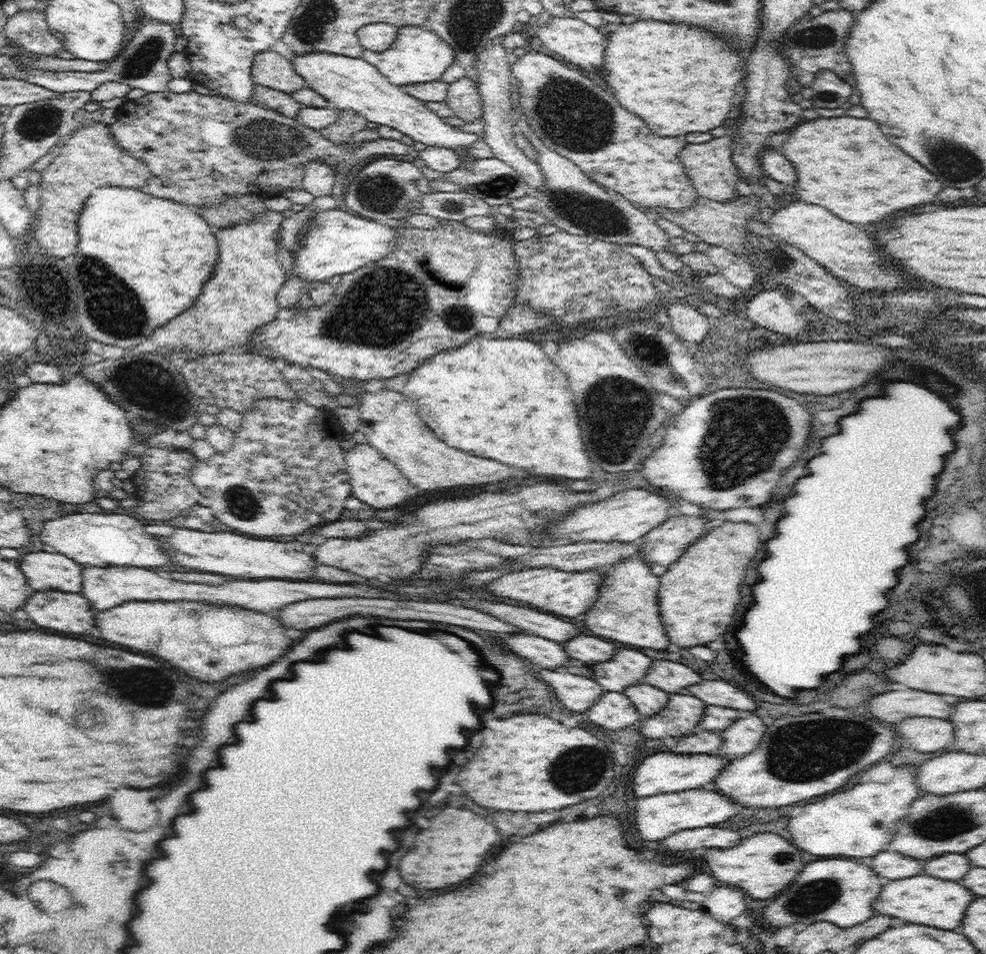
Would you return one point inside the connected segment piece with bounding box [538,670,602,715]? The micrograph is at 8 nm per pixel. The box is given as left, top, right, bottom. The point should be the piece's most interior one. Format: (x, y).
(577, 693)

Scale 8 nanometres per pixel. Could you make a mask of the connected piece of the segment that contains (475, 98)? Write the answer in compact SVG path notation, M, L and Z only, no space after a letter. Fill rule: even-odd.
M467 76L449 84L446 105L454 111L454 116L464 122L483 118L483 100L476 83Z

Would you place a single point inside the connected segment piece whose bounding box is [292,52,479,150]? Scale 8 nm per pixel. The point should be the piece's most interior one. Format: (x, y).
(351, 84)

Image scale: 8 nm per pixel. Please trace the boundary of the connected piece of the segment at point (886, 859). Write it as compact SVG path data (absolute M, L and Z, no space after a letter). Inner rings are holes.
M883 851L874 857L866 857L860 860L867 864L884 881L896 881L902 878L911 878L923 874L923 861L915 858L904 857L893 851Z

